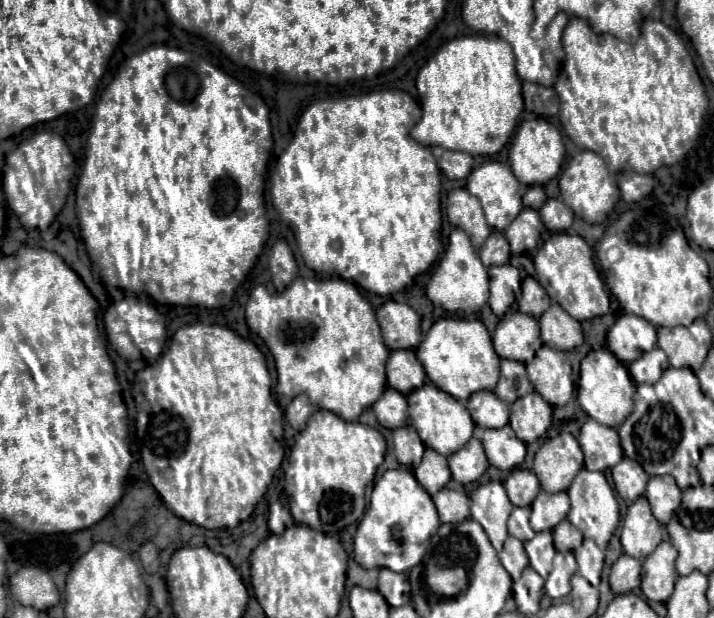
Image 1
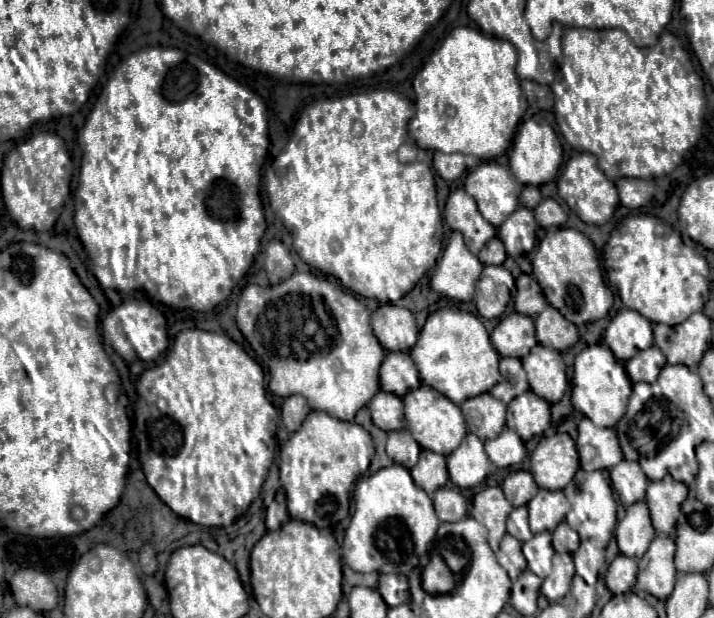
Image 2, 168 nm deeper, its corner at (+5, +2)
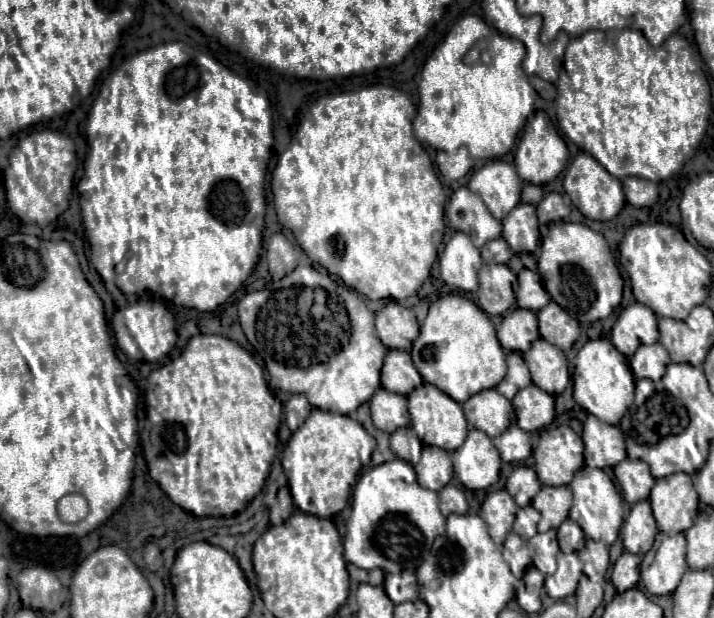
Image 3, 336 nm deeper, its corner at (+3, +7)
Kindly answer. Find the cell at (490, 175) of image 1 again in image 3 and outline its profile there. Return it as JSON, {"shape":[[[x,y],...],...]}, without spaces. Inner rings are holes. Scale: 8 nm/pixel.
{"shape":[[[491,160],[471,174],[467,186],[483,198],[489,212],[497,220],[503,220],[519,204],[523,180],[517,176],[513,164]]]}

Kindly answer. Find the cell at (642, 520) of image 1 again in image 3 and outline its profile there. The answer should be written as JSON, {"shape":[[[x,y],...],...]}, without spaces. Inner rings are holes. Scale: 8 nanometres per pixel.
{"shape":[[[641,500],[641,504],[633,504],[621,528],[621,540],[625,548],[633,554],[643,556],[651,548],[655,534],[657,534],[657,524],[649,500]]]}

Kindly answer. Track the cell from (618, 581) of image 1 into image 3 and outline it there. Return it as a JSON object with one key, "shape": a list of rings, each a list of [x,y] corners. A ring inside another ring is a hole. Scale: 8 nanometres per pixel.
{"shape":[[[623,552],[619,560],[613,566],[611,572],[611,582],[617,588],[617,592],[625,592],[629,588],[635,588],[639,582],[639,566],[641,566],[641,556]]]}

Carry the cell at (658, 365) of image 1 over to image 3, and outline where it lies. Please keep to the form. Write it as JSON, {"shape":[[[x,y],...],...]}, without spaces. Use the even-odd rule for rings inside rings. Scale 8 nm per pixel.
{"shape":[[[657,342],[657,344],[649,344],[649,346],[641,346],[629,360],[629,366],[635,374],[635,378],[649,378],[653,382],[661,380],[661,376],[665,374],[667,364],[671,362],[669,354],[665,352],[665,348]]]}

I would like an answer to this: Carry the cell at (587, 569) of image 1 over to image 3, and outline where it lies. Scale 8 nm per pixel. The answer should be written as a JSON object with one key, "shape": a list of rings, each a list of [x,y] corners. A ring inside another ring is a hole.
{"shape":[[[587,540],[585,548],[579,550],[579,558],[583,562],[583,572],[593,582],[603,582],[605,570],[609,566],[609,548],[597,540]]]}

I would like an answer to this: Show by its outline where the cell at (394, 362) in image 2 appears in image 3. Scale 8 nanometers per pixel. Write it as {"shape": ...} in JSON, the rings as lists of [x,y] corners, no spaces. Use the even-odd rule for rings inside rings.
{"shape":[[[389,350],[385,356],[383,370],[381,370],[381,386],[389,392],[407,396],[413,388],[417,388],[421,384],[423,384],[423,378],[419,376],[417,368],[413,366],[409,352]]]}

